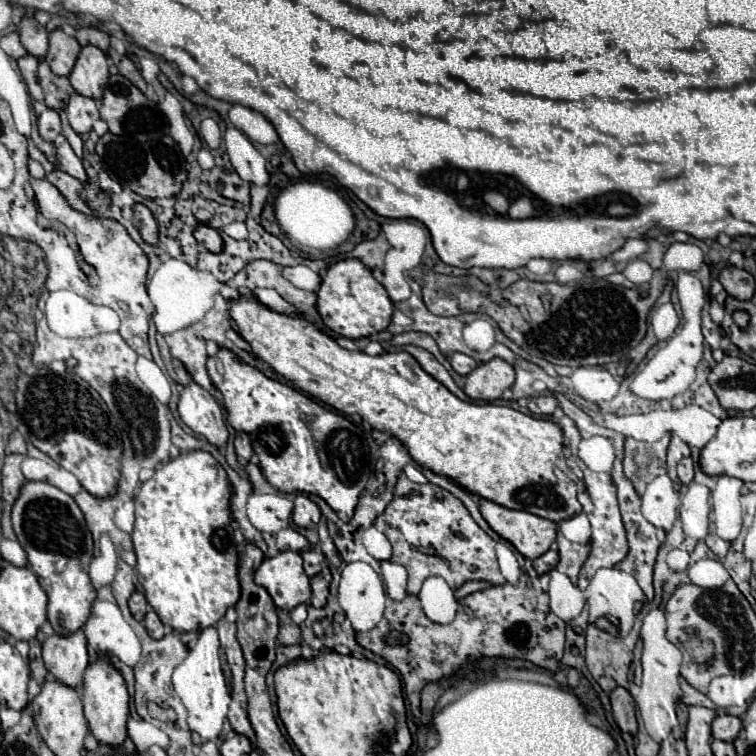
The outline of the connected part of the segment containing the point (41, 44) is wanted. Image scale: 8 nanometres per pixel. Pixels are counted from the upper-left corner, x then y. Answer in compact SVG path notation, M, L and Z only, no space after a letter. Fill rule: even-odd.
M22 18L20 26L18 26L18 34L20 34L20 42L26 48L26 52L38 60L42 60L46 56L48 50L48 32L46 28L42 28L34 18Z

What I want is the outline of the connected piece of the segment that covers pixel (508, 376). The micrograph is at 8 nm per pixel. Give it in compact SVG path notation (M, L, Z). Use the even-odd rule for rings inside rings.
M494 358L466 376L464 392L472 400L498 400L502 392L514 384L514 378L514 366L502 358Z

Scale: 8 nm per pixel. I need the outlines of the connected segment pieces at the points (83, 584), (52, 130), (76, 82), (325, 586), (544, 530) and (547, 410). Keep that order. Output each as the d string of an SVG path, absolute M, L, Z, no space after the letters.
M24 482L12 506L12 526L26 552L28 566L48 594L48 622L54 632L70 634L70 630L82 628L96 600L96 590L88 576L94 558L94 540L74 498L46 482Z
M46 108L40 116L38 116L38 130L40 136L48 142L52 142L58 134L60 134L60 116L56 110Z
M84 46L74 70L70 72L72 88L92 100L100 100L104 94L104 86L108 82L108 58L96 46Z
M318 574L311 578L310 584L312 589L310 602L312 602L312 606L322 608L327 603L329 596L329 583L324 580L322 574Z
M480 500L480 512L496 534L512 542L530 560L548 552L558 534L558 526L552 520L530 512L514 512L490 500Z
M536 396L536 398L530 398L528 400L528 410L536 416L550 416L558 406L558 400L554 396Z

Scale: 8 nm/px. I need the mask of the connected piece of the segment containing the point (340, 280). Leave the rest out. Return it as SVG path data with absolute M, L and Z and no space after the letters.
M340 260L332 264L324 278L318 294L318 310L324 324L340 336L358 340L378 334L392 322L394 302L390 300L384 286L372 276L372 272L360 260Z

